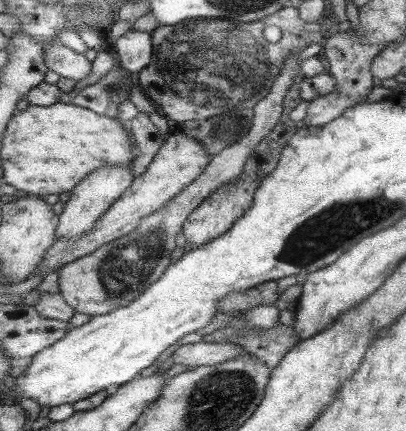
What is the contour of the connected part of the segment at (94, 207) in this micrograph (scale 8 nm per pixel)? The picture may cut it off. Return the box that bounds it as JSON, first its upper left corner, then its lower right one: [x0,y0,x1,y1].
[58,166,133,239]

